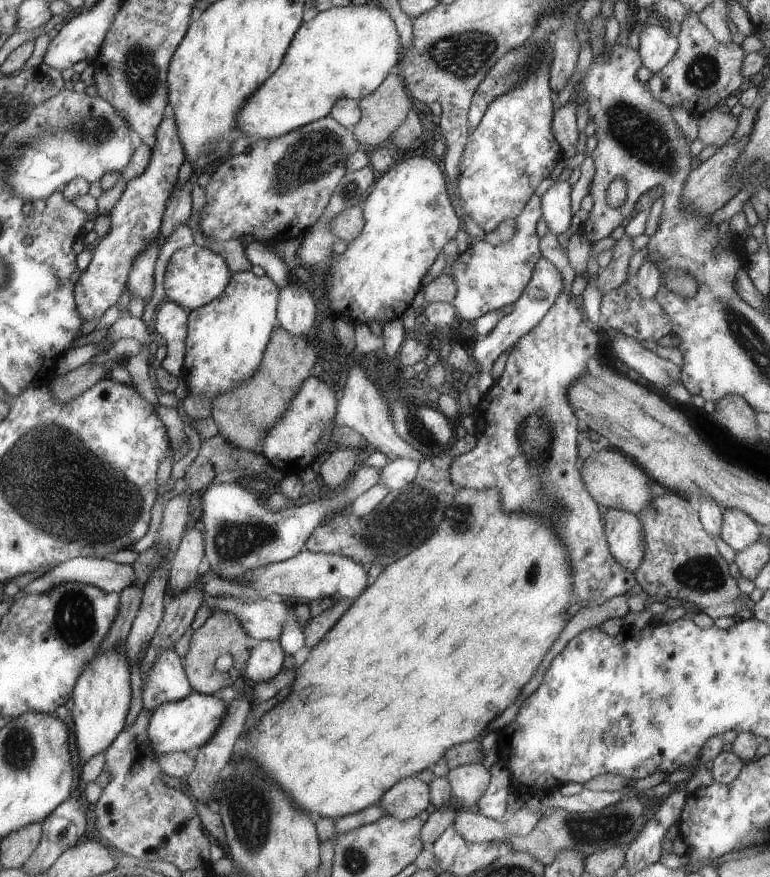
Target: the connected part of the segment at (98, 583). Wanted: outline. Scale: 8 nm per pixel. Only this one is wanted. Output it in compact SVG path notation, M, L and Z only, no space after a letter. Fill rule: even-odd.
M76 557L56 565L51 571L44 573L44 575L25 586L20 593L25 595L44 594L49 593L51 589L55 589L57 586L63 585L64 583L77 582L101 588L107 593L120 594L121 590L126 588L126 586L134 580L134 576L135 570L130 565L113 563L106 558Z

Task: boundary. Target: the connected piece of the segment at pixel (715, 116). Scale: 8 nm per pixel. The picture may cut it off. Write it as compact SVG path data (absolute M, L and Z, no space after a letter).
M717 108L701 113L698 118L698 136L705 146L726 145L738 128L737 116Z

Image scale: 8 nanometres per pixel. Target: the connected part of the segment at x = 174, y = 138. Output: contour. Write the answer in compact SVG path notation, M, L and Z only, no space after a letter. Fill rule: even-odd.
M168 107L156 129L157 142L151 148L147 169L127 182L124 192L110 210L109 232L99 238L91 250L91 261L84 267L80 282L76 286L77 311L83 321L100 320L108 308L112 308L122 296L129 272L142 251L146 251L159 235L166 203L176 188L178 170L186 160L174 113Z

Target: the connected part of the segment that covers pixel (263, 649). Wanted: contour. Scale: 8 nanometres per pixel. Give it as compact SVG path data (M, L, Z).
M261 640L251 650L244 668L244 679L249 684L268 683L280 674L284 660L285 649L279 641Z

